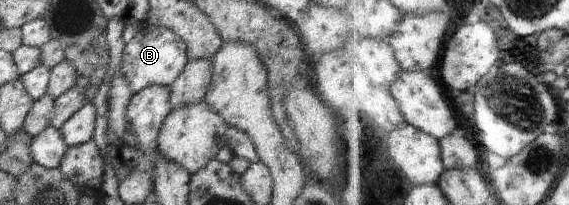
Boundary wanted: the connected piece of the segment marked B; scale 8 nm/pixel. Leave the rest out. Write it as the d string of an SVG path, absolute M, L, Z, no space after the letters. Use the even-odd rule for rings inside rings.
M145 23L140 26L129 43L126 43L119 70L129 83L133 94L151 85L170 87L187 65L189 61L187 54L185 42L175 31Z

